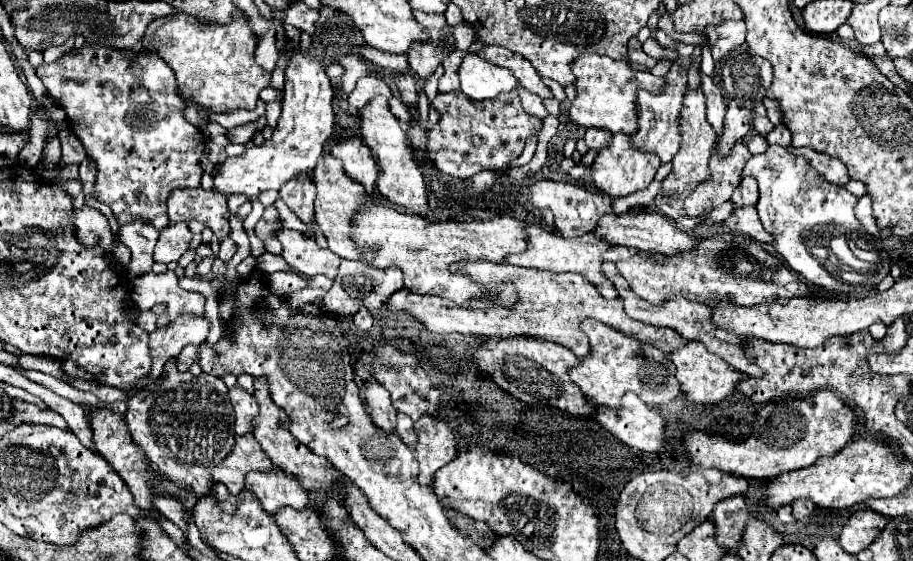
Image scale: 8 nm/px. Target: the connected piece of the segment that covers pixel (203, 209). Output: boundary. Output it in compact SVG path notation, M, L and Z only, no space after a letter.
M195 188L195 190L173 190L167 200L169 218L175 222L197 220L213 230L219 242L231 234L227 198L221 194Z

